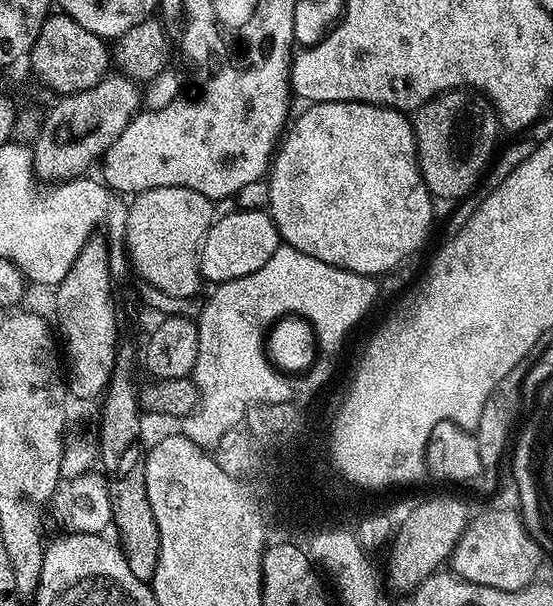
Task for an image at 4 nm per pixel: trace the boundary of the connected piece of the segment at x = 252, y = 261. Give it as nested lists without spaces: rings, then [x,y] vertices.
[[[232,209],[229,215],[224,215],[221,219],[219,216],[202,237],[198,247],[198,266],[201,276],[207,282],[209,279],[212,285],[246,277],[246,273],[262,269],[262,265],[266,265],[266,261],[274,257],[274,253],[281,245],[280,234],[267,210]]]

